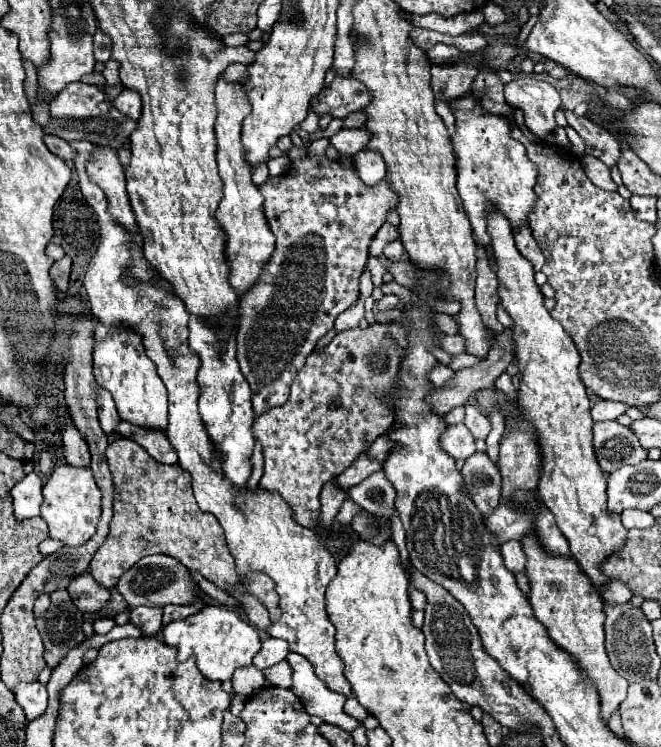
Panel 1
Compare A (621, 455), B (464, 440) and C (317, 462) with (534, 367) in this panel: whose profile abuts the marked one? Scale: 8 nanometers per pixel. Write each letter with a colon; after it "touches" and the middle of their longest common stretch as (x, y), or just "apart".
A: touches (594, 451)
B: apart
C: apart

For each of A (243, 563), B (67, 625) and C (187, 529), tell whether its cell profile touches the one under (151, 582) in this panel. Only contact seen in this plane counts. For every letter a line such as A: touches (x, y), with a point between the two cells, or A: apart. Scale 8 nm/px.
A: apart
B: apart
C: touches (152, 554)

